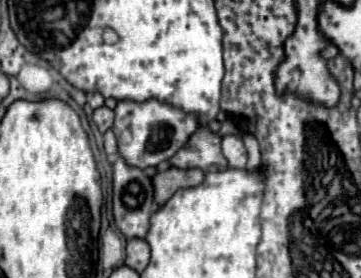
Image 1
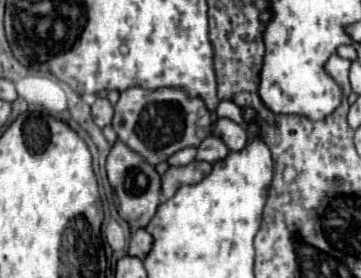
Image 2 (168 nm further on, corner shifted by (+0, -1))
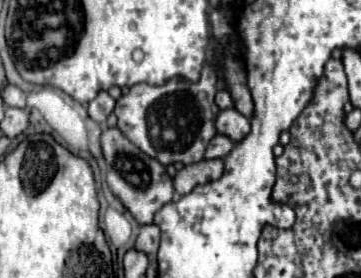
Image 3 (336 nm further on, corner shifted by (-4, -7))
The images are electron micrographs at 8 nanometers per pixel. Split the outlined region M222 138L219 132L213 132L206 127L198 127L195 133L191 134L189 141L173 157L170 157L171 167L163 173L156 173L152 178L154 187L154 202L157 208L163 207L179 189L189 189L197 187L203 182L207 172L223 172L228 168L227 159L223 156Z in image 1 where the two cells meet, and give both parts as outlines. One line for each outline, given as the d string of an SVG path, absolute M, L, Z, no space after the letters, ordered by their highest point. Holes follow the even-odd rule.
M207 126L198 127L187 144L168 159L169 163L176 169L223 172L228 168L228 163L223 156L221 142L219 132L214 133Z
M171 166L163 173L156 173L152 178L152 187L154 187L154 202L157 208L163 207L179 189L189 189L197 187L203 182L206 173L199 169L176 169Z

